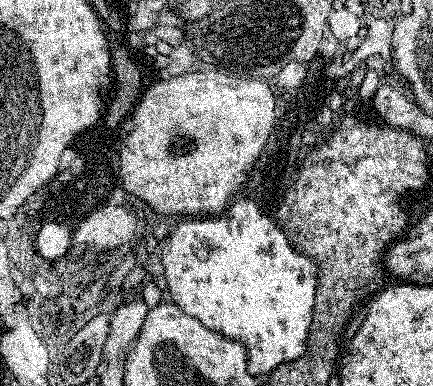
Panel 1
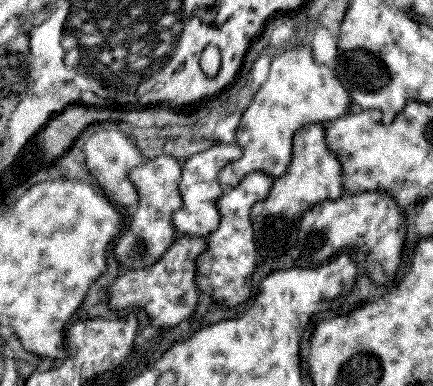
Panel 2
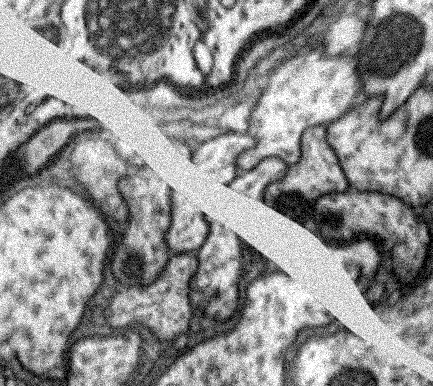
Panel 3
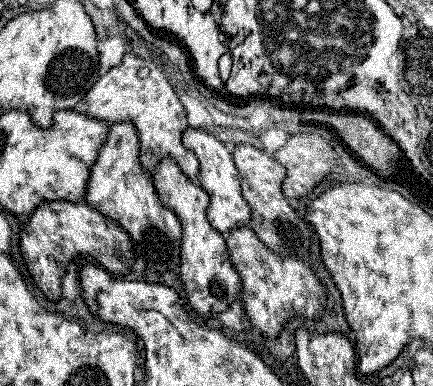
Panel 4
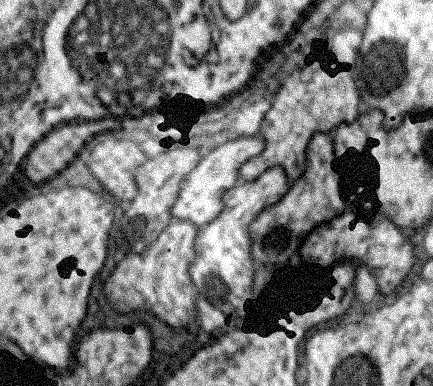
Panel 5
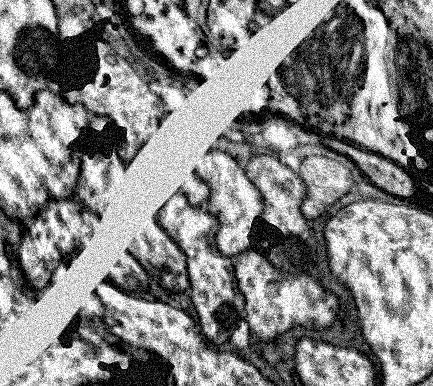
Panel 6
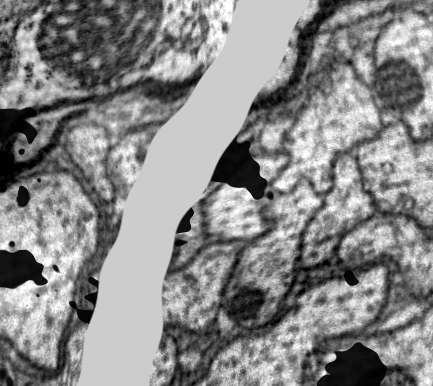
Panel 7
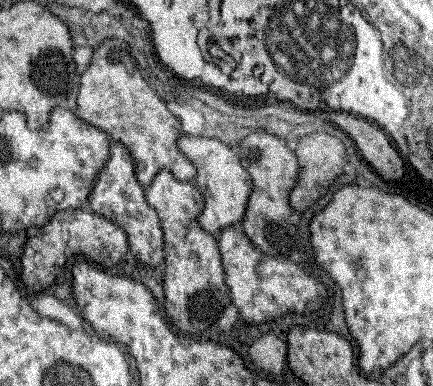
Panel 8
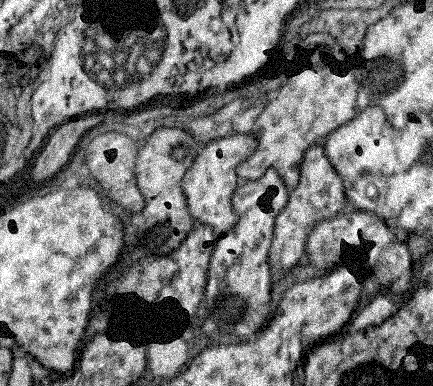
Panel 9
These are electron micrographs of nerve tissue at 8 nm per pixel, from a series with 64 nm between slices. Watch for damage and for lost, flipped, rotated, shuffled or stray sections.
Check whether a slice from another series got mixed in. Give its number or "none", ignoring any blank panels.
1

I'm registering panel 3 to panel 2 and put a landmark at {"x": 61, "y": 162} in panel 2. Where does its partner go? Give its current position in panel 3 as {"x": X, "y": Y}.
{"x": 47, "y": 169}

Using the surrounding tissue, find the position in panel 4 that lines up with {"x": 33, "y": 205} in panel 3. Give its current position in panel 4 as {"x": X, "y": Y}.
{"x": 384, "y": 204}

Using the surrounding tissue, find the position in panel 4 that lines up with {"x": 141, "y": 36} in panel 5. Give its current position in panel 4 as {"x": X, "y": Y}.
{"x": 287, "y": 21}

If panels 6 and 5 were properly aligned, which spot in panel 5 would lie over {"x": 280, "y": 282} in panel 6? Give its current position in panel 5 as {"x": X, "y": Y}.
{"x": 150, "y": 255}

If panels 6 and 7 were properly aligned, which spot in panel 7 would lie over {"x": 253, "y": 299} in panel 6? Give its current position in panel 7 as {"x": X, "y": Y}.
{"x": 211, "y": 290}

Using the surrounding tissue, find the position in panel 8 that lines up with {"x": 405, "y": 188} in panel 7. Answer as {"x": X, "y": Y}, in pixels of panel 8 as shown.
{"x": 60, "y": 179}

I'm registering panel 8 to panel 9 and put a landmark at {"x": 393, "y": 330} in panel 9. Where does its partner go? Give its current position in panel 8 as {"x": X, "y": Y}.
{"x": 39, "y": 330}

